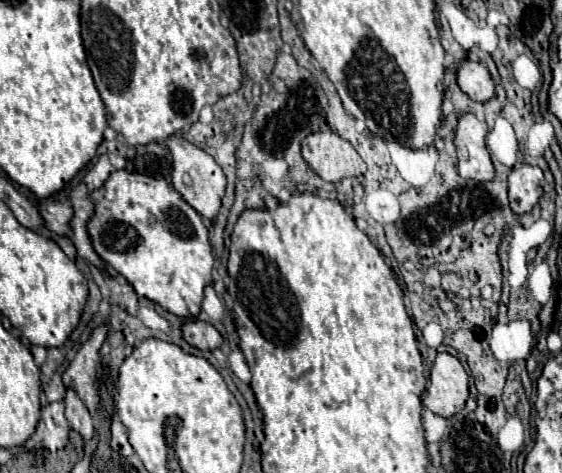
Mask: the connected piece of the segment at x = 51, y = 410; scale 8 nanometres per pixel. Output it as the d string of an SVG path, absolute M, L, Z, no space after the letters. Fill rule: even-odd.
M51 402L41 410L37 432L23 444L23 448L59 450L67 444L67 436L69 436L69 424L63 416L63 402Z

